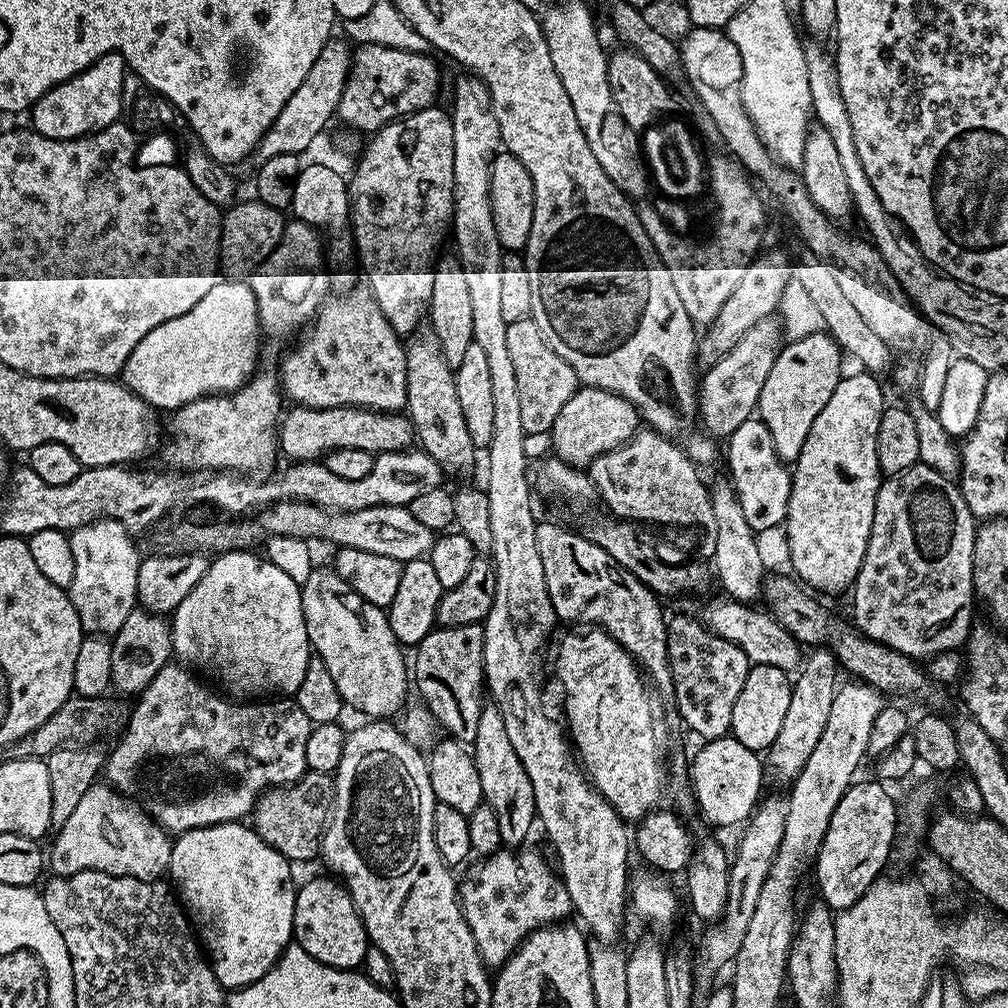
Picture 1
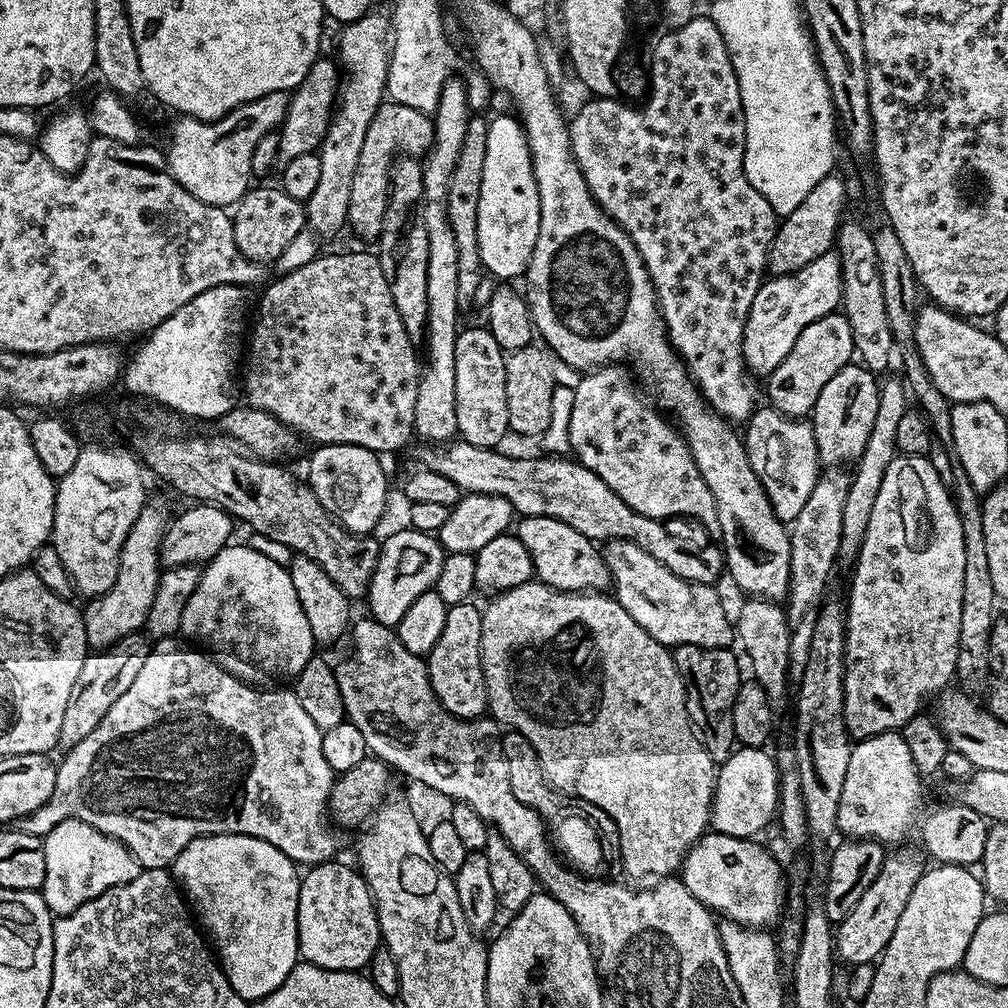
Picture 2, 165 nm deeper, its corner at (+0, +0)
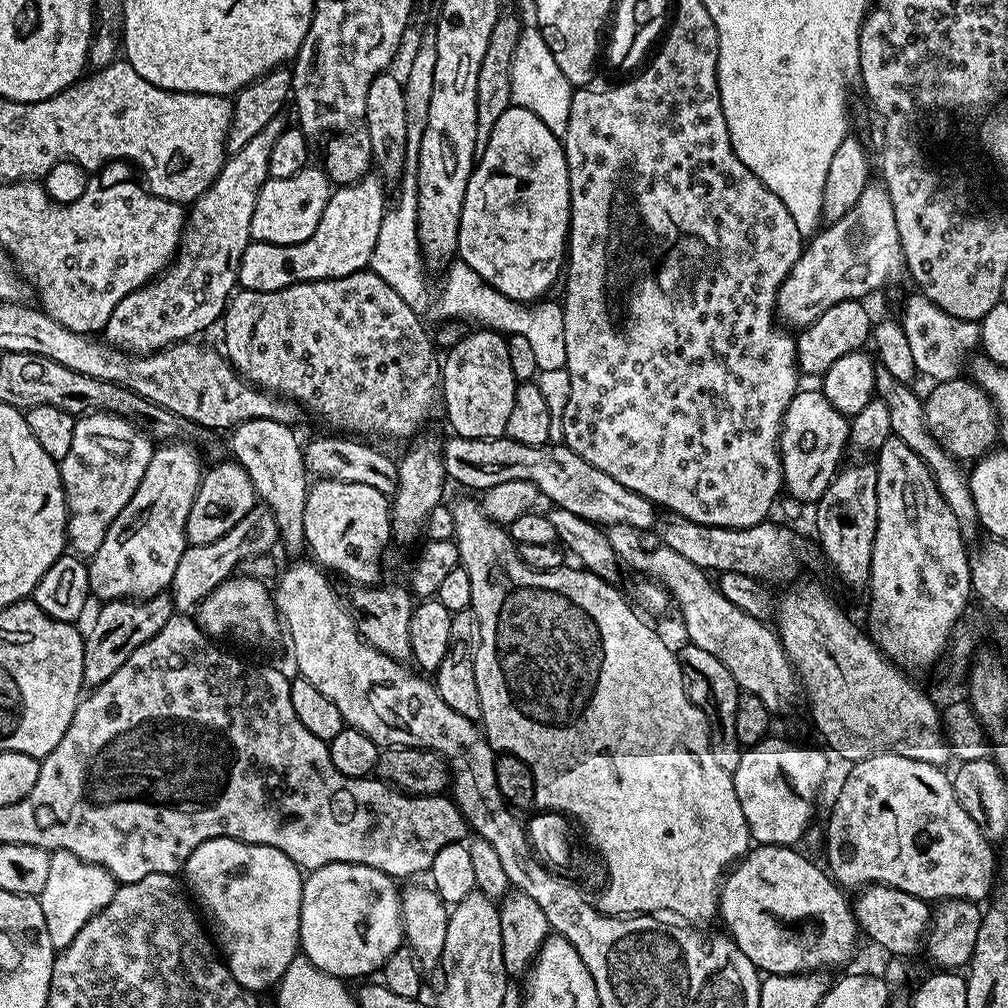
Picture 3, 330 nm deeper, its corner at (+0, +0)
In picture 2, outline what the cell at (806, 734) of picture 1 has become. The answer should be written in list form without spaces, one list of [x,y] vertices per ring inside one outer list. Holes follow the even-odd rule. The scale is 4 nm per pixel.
[[[903,379],[883,381],[878,394],[878,415],[874,418],[874,427],[870,429],[870,438],[866,438],[866,450],[855,463],[856,474],[851,475],[851,486],[846,496],[846,504],[842,511],[841,548],[839,559],[855,561],[866,534],[866,526],[870,526],[870,510],[874,510],[874,501],[878,498],[878,490],[882,486],[882,478],[886,478],[886,466],[898,454],[896,438],[902,414],[910,410],[910,393]]]

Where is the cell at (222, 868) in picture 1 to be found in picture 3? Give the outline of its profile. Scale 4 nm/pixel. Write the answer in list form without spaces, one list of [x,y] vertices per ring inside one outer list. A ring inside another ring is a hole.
[[[219,836],[202,842],[192,851],[183,866],[182,876],[187,891],[198,904],[200,899],[199,907],[208,911],[216,927],[214,940],[230,974],[234,974],[237,982],[250,993],[261,994],[267,988],[275,989],[286,974],[286,966],[290,966],[300,948],[300,903],[304,889],[301,869],[282,850]]]

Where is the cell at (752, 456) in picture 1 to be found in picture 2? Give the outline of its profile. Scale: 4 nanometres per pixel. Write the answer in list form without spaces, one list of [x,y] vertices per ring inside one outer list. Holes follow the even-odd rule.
[[[760,406],[747,420],[745,428],[748,429],[743,429],[742,439],[750,466],[754,466],[754,474],[758,474],[776,517],[791,522],[809,501],[811,491],[822,475],[820,451],[816,449],[812,425],[800,418],[783,416],[771,406]]]

